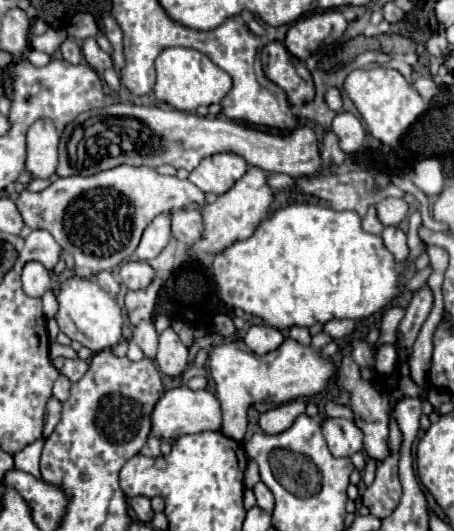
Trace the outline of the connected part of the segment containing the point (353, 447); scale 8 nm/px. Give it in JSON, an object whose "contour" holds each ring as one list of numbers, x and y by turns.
{"contour":[[326,419,322,423,322,433,328,449,336,457,352,457,362,449,362,431,348,419]]}

